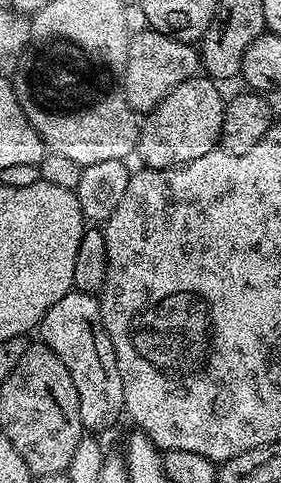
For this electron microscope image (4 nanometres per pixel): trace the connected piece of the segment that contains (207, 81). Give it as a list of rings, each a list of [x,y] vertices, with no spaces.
[[[194,77],[171,89],[157,108],[144,116],[137,138],[136,158],[141,158],[145,167],[167,169],[182,167],[184,163],[195,161],[195,157],[203,157],[215,150],[221,141],[227,102],[217,87],[220,86],[208,77]]]

